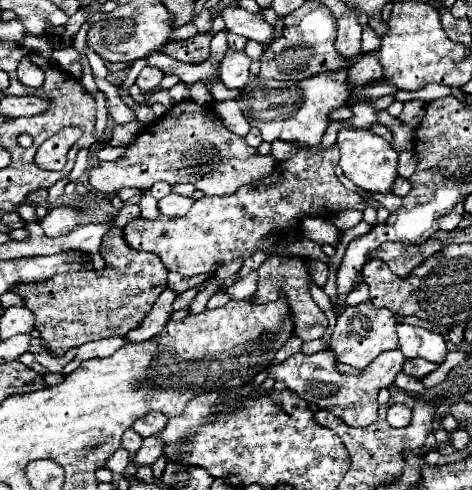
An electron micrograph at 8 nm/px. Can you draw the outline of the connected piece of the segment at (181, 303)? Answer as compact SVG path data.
M190 288L190 290L182 292L182 294L178 294L176 300L174 300L174 310L178 312L178 310L182 310L182 308L188 308L188 304L192 302L194 296L196 296L196 288Z

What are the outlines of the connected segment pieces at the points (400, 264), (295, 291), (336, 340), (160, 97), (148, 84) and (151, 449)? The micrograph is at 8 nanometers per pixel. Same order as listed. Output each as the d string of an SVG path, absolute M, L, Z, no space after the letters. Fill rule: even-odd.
M432 236L428 242L420 244L402 244L402 242L384 242L380 248L372 250L370 256L382 258L386 264L390 264L390 270L398 276L408 276L418 264L422 264L426 258L430 258L434 252L442 250L444 238Z
M268 254L266 262L260 264L258 268L258 288L254 292L252 304L268 304L268 302L276 302L282 296L286 298L286 304L292 312L294 318L294 334L308 342L308 340L316 340L322 338L326 326L328 326L328 318L326 314L318 308L318 304L312 300L310 294L310 272L306 268L306 260L300 256L276 256L276 254Z
M362 302L358 306L348 306L338 316L330 348L338 362L354 366L354 368L366 368L378 354L386 350L396 350L396 318L388 308L376 308L372 302Z
M154 90L154 92L150 92L150 94L144 94L144 96L146 96L146 100L148 100L148 102L146 102L148 106L151 106L153 103L160 102L167 109L172 108L172 106L174 105L174 101L169 95L168 90L161 90L157 92L156 90Z
M146 66L140 76L136 78L136 86L142 90L142 92L150 92L154 88L160 86L160 80L162 80L164 72L160 68L152 68L152 66Z
M148 436L142 444L142 448L136 452L136 464L142 466L142 464L154 464L156 458L162 454L162 436Z

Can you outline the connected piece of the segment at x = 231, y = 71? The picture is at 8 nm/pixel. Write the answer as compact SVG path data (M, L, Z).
M228 50L224 60L220 62L220 80L226 88L242 90L250 82L250 64L252 60L244 52Z

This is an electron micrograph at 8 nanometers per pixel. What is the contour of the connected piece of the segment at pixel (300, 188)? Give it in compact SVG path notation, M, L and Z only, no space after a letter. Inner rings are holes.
M292 142L292 144L296 146L296 154L292 154L288 160L278 162L276 168L274 168L274 172L272 172L272 176L266 176L264 180L256 180L252 186L242 186L242 188L240 188L236 194L232 194L232 196L204 196L204 198L200 198L200 200L194 202L194 206L190 208L190 212L186 212L184 216L178 216L178 218L158 216L156 220L146 220L146 218L134 218L134 220L130 220L130 222L122 228L124 238L126 238L126 244L128 244L132 250L144 250L144 252L154 252L154 254L158 254L168 272L178 272L178 274L182 274L182 276L196 276L196 274L212 272L214 268L222 268L222 266L226 266L226 264L230 264L230 262L244 262L244 260L248 260L252 254L256 254L258 250L270 252L270 250L274 250L274 248L276 248L278 244L282 244L282 242L302 238L302 236L300 236L300 222L302 222L304 216L324 216L324 218L332 218L334 214L338 214L338 212L342 212L342 210L350 210L350 208L354 208L354 210L364 210L364 208L368 206L368 202L366 202L360 194L350 192L350 190L338 180L338 176L336 176L336 172L334 172L334 170L336 170L336 164L338 164L338 146L336 146L336 144L332 144L330 148L318 150L318 152L312 152L312 150L310 150L308 146L304 146L304 144L296 144L296 142Z

